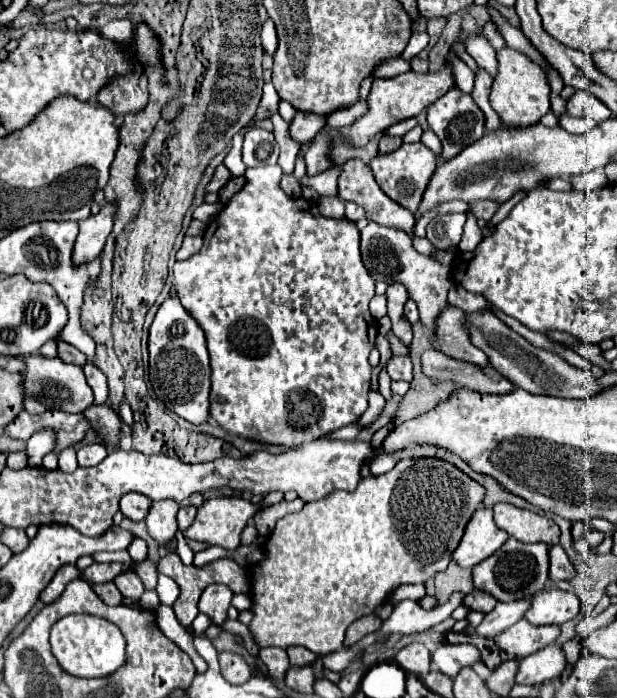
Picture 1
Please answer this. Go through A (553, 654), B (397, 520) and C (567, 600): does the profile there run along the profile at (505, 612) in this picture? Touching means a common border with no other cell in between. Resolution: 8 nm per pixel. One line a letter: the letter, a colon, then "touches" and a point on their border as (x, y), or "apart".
A: apart
B: apart
C: touches (528, 608)

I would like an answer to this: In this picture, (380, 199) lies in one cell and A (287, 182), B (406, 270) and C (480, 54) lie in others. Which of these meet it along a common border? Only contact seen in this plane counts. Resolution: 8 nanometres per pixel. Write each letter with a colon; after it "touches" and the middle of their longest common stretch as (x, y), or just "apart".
A: apart
B: touches (391, 227)
C: apart

